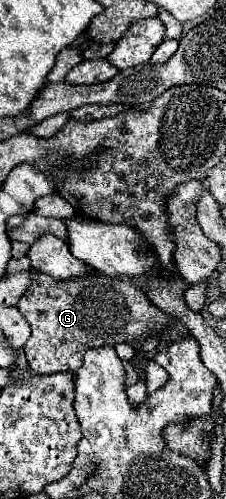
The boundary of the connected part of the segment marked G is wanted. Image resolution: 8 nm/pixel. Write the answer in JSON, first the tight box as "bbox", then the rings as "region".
{"bbox":[17,272,171,376],"region":[[[37,272],[27,290],[29,294],[17,304],[31,326],[31,336],[23,348],[29,368],[41,376],[55,372],[75,374],[89,348],[133,342],[143,334],[167,330],[171,320],[137,286],[135,278],[109,278],[99,272],[69,280],[55,280]]]}

